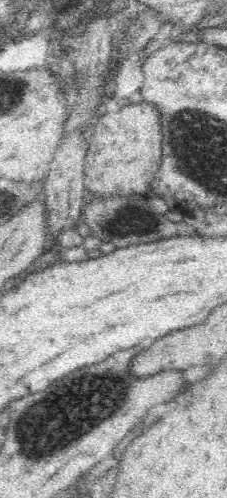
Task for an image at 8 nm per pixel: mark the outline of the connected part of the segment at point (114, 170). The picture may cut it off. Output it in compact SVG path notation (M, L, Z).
M149 102L125 106L117 114L105 114L95 124L93 144L87 152L85 190L109 197L144 194L161 164L161 136L161 114Z

